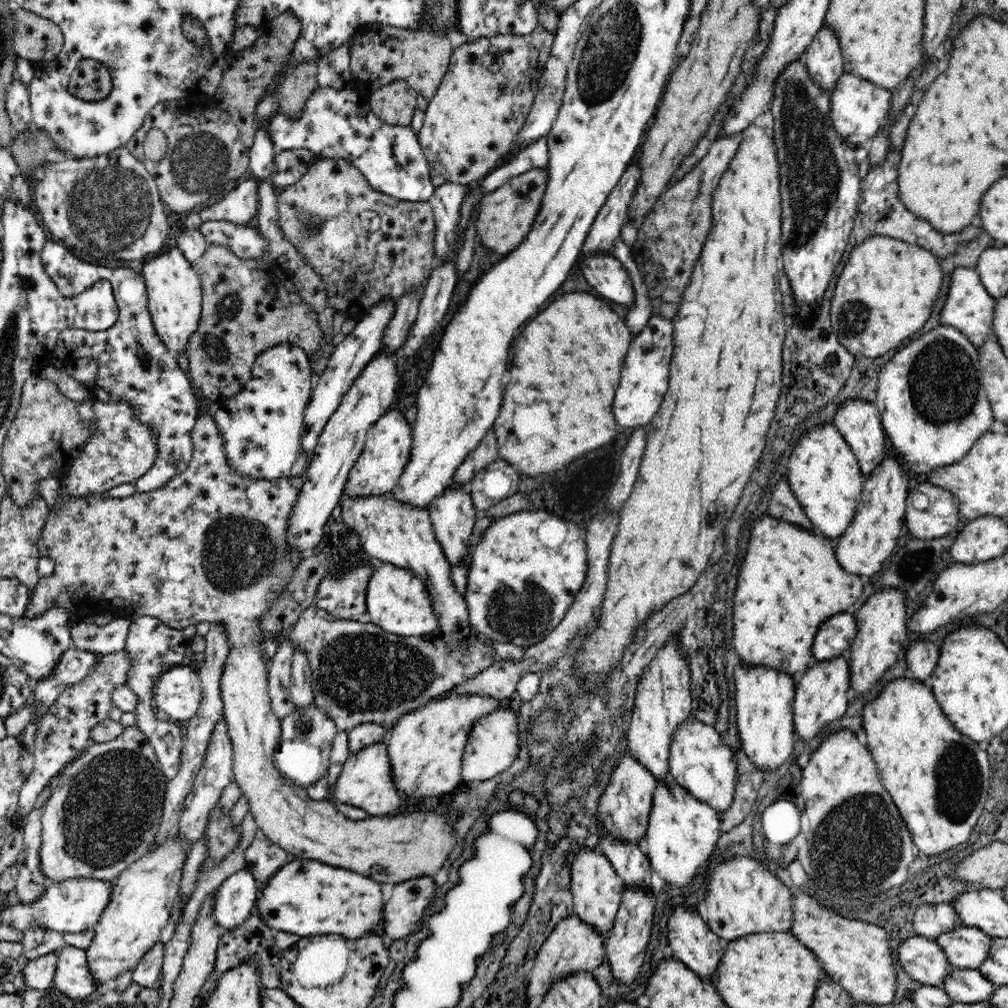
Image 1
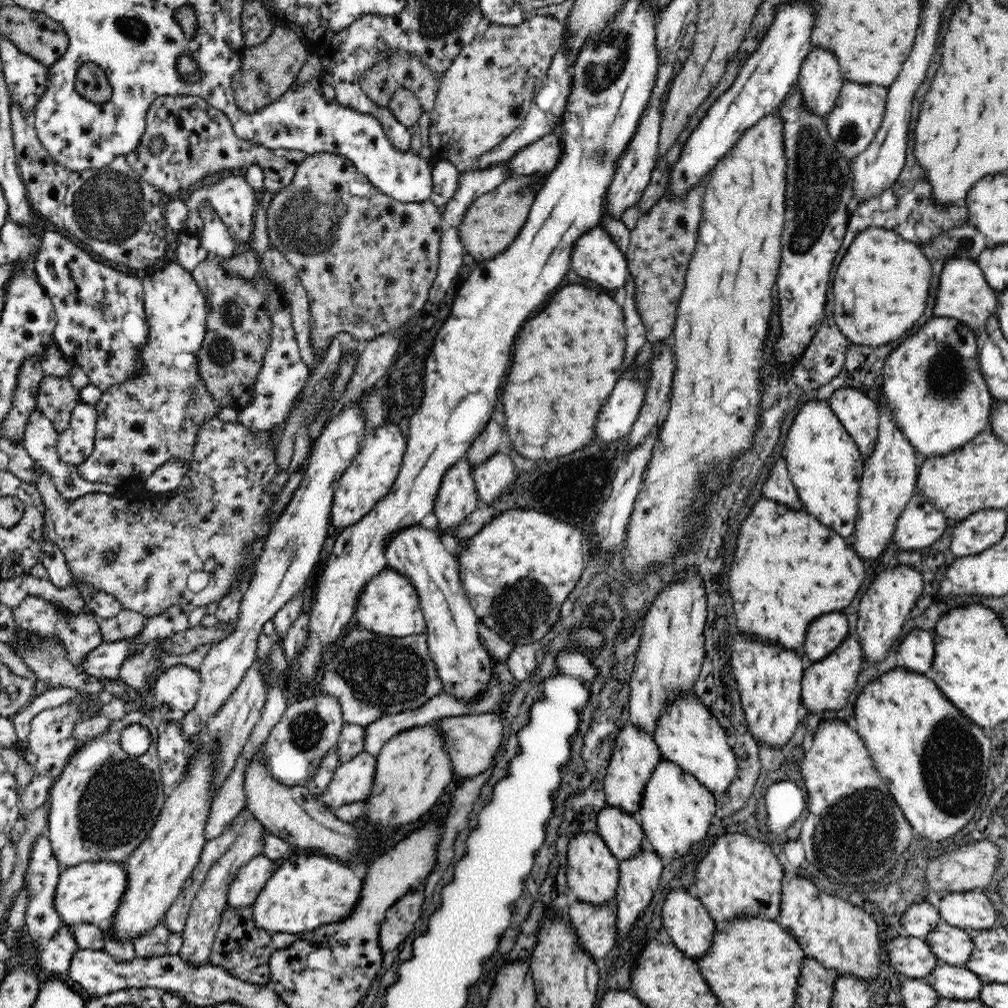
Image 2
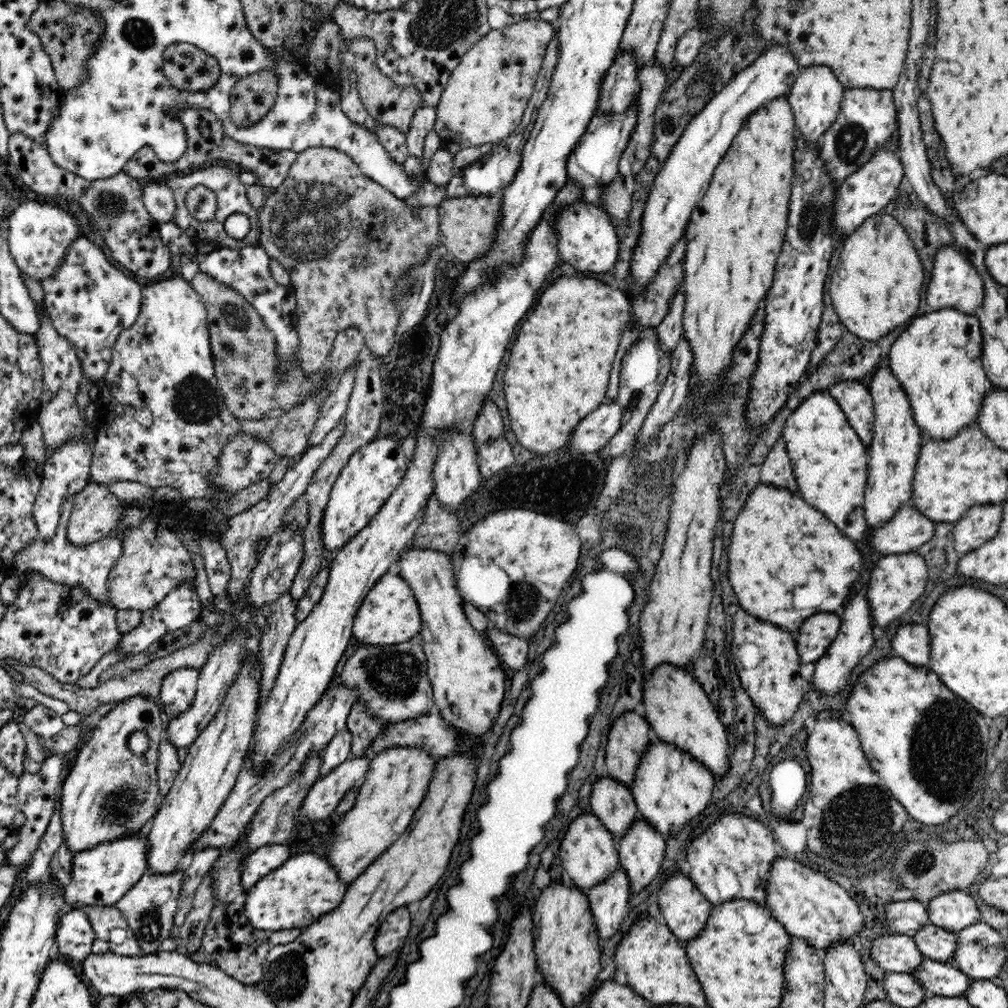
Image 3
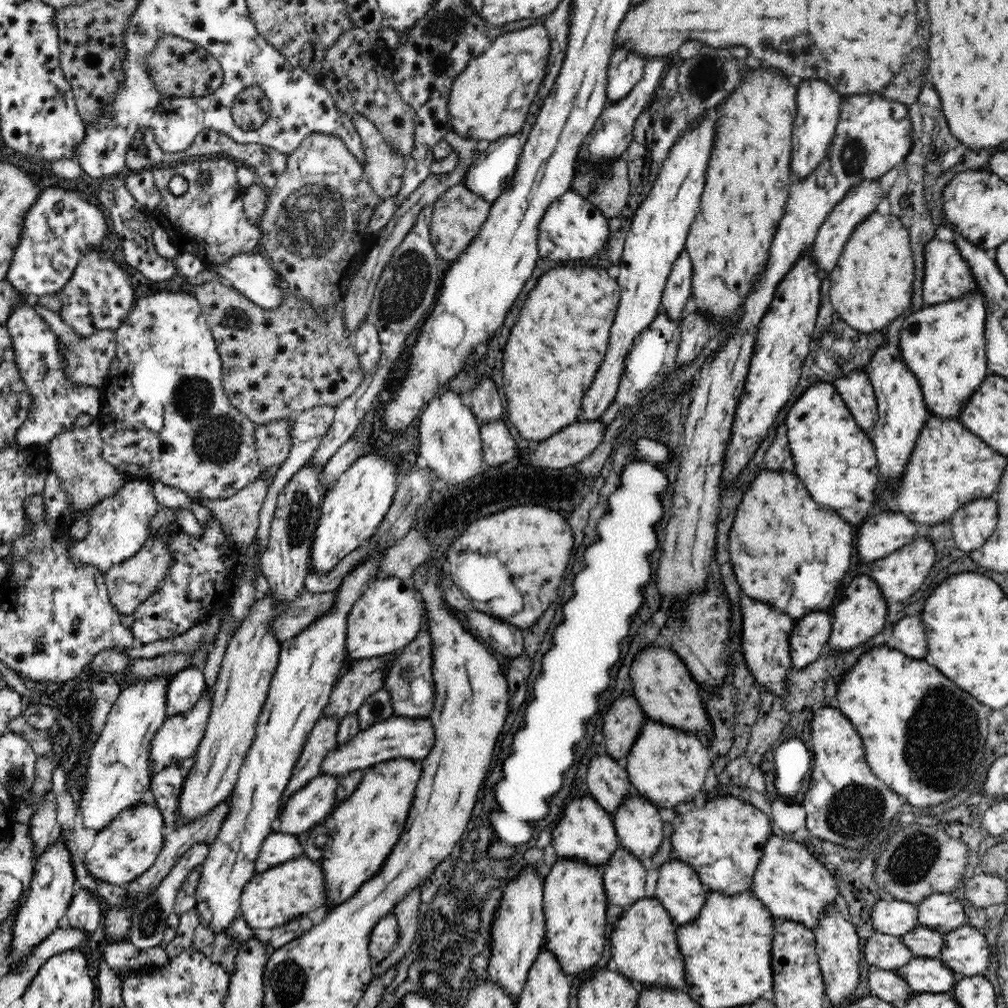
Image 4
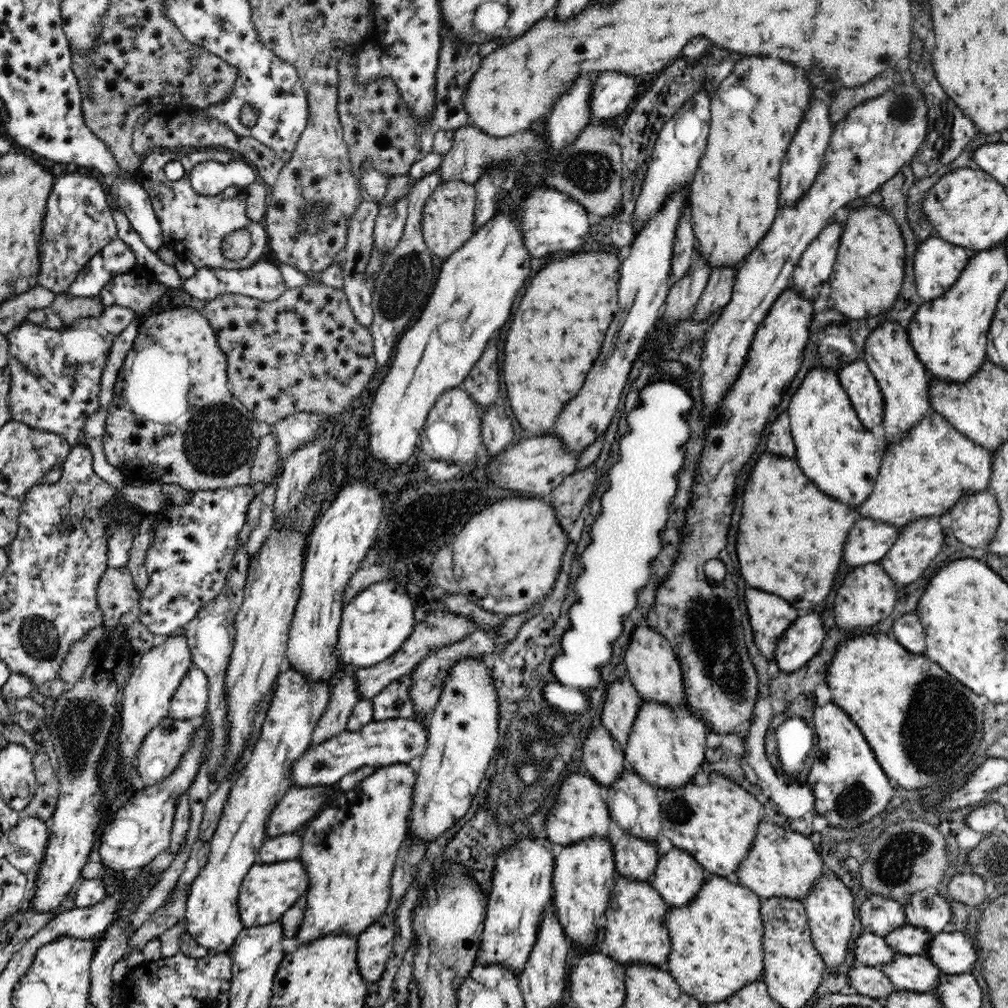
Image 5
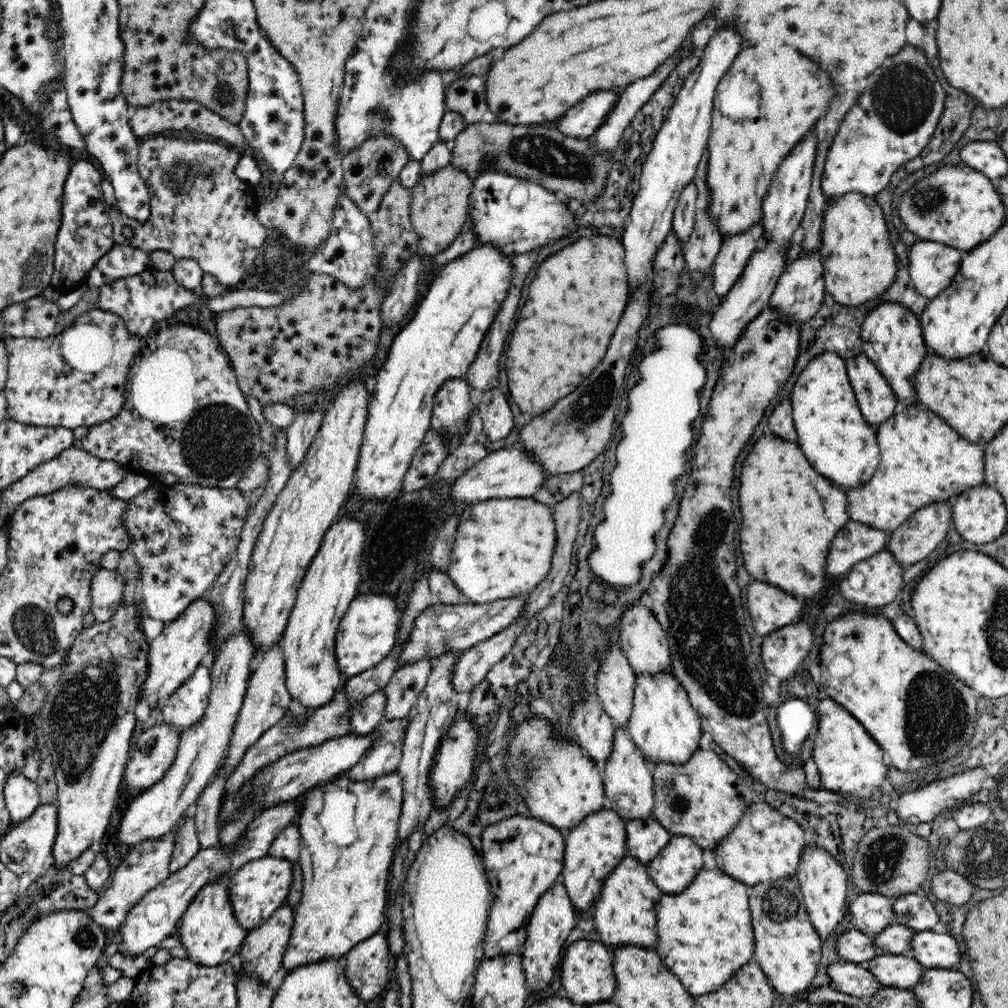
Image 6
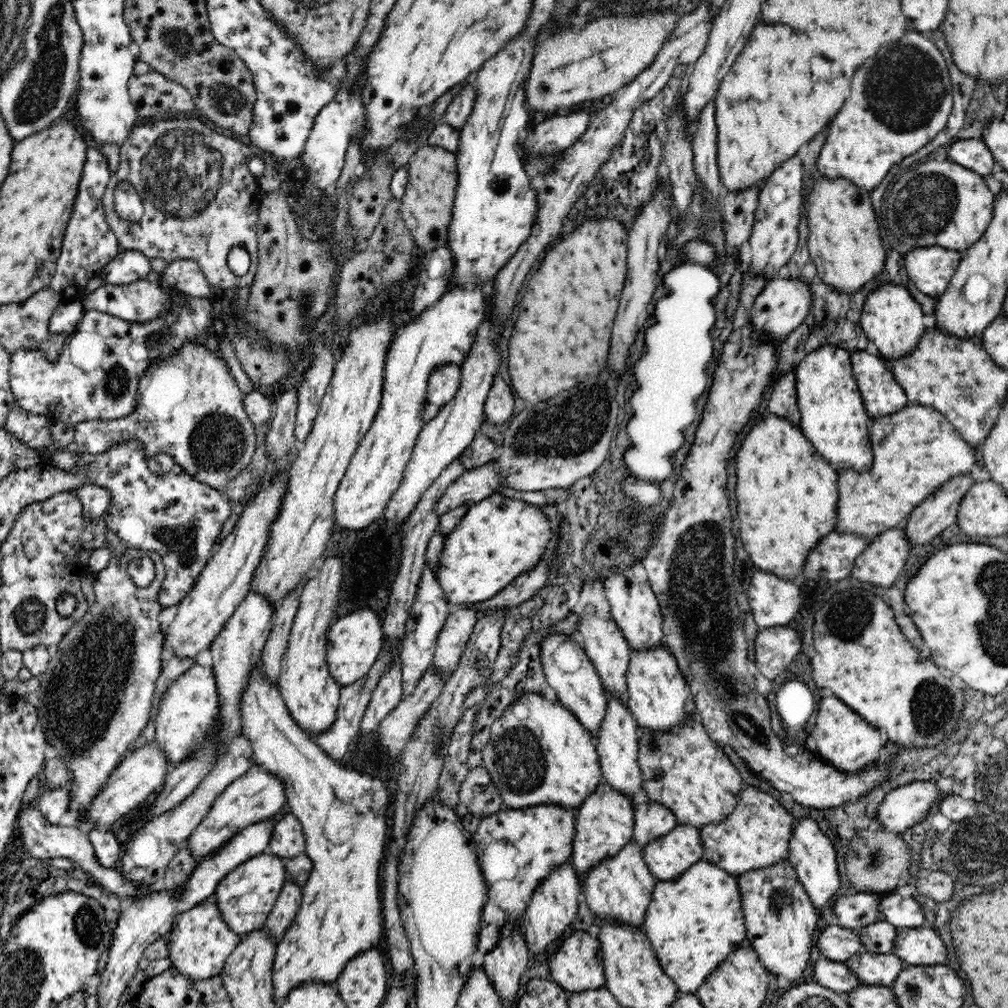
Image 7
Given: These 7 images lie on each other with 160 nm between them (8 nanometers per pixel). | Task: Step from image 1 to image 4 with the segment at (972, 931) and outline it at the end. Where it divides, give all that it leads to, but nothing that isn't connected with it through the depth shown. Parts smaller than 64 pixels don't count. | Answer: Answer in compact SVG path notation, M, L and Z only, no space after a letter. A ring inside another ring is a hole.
M919 925L912 932L901 936L904 944L908 945L914 956L928 959L941 959L945 943L944 935L928 927Z

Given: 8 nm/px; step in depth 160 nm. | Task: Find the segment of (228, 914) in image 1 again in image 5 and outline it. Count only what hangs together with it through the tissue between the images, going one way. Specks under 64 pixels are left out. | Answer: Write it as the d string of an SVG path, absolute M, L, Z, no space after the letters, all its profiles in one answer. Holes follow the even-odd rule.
M297 833L268 837L260 847L258 863L274 864L298 859L302 845L302 839Z

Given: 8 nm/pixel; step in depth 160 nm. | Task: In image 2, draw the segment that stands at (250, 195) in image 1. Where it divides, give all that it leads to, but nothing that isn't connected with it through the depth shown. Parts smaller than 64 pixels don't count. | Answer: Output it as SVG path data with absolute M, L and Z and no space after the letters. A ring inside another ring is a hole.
M230 175L224 178L222 182L217 182L217 184L211 184L211 186L184 193L180 198L185 202L188 210L190 210L187 222L188 230L186 232L192 236L200 236L203 226L201 206L204 203L210 203L210 207L227 226L228 232L233 238L249 242L253 233L254 210L256 210L256 200L258 197L258 192L245 177L235 175Z

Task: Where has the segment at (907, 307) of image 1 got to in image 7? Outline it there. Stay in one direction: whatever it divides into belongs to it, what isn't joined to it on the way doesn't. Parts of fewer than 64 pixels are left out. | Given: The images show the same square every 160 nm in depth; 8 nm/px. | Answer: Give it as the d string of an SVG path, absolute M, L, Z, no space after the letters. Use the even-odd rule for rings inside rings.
M820 176L815 180L815 185L807 198L809 198L807 243L811 259L817 268L817 277L840 293L854 294L858 292L864 288L866 282L874 280L884 270L884 262L886 262L886 254L884 254L882 240L878 234L879 214L873 208L870 192L854 185L849 180L832 180Z

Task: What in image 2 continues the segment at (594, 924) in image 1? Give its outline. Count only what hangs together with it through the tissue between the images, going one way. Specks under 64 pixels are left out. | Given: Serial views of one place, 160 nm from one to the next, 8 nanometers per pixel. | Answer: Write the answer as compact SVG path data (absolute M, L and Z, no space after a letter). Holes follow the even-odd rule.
M586 833L576 836L572 844L568 844L567 883L580 902L589 906L608 906L615 901L619 883L618 859L606 847L606 843L598 833Z

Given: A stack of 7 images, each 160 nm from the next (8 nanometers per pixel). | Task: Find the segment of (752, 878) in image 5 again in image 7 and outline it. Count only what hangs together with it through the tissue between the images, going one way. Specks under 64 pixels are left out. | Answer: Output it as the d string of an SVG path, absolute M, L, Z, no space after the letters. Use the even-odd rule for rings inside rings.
M745 786L731 815L721 823L699 829L703 844L702 858L735 877L771 867L789 858L789 842L795 821L772 795L756 787Z

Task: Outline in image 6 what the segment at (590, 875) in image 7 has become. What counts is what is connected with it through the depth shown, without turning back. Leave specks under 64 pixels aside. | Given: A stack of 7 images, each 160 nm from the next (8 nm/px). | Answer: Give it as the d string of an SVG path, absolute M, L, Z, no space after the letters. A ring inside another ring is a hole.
M625 855L603 882L601 894L594 908L594 923L600 942L611 950L626 945L656 950L659 943L656 908L664 894L648 875L647 867L630 855Z

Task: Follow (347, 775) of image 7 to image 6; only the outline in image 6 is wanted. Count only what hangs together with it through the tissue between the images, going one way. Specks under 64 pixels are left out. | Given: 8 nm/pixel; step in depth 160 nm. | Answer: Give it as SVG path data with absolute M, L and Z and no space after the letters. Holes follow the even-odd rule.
M394 771L348 784L348 790L356 790L358 796L358 836L354 836L354 844L348 848L344 860L334 860L334 854L326 854L328 848L324 846L324 828L318 819L324 804L325 790L326 787L316 785L300 796L302 806L296 825L302 842L296 863L304 876L304 894L294 911L294 926L283 956L287 974L301 965L345 956L356 944L376 935L378 928L386 923L391 866L399 846L403 780Z

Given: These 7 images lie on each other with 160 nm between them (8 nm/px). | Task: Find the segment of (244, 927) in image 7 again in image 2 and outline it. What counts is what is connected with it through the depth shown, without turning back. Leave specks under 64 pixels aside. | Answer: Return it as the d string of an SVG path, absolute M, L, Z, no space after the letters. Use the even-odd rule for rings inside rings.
M289 854L272 873L252 906L256 927L270 933L300 935L318 926L344 922L362 894L362 880L346 866L320 856Z

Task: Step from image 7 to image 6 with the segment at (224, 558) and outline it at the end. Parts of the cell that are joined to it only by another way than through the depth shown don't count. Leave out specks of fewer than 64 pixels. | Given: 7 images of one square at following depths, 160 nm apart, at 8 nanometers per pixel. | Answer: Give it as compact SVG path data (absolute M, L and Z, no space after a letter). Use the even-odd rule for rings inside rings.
M205 597L190 604L188 608L170 624L166 625L148 649L148 672L144 682L138 686L139 703L146 701L150 713L160 708L163 699L168 699L176 689L202 664L208 655L208 644L214 632L214 609Z

